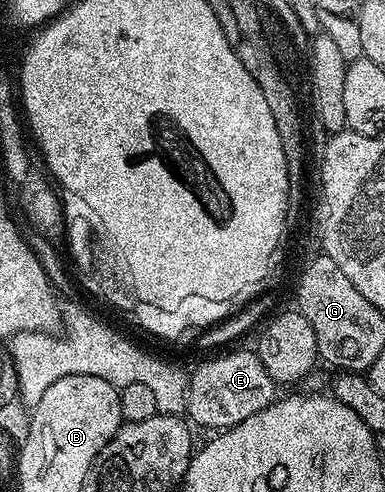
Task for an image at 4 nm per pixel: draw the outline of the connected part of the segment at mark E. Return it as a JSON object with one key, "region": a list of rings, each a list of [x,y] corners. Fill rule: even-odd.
{"region":[[[239,349],[224,357],[213,356],[217,355],[208,356],[211,358],[201,362],[195,373],[193,369],[187,382],[185,413],[196,426],[199,424],[207,429],[215,429],[211,431],[231,429],[237,423],[249,419],[249,415],[257,415],[257,411],[269,407],[276,400],[277,383],[269,371],[265,371],[258,352]]]}

